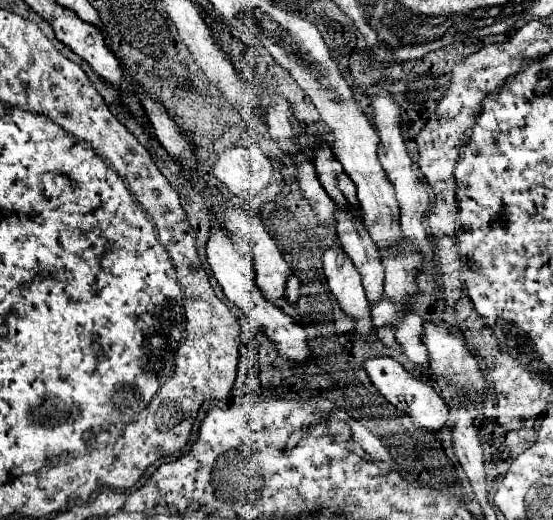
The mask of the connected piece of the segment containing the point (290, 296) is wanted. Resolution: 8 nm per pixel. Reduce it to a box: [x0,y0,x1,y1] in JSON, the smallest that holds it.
[285,275,299,303]

